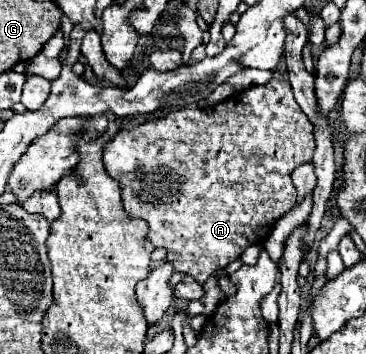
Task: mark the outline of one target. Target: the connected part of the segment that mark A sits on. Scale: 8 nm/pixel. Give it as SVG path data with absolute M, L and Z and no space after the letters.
M271 79L265 85L239 91L211 109L169 111L165 117L155 117L135 129L121 129L103 149L103 163L107 173L123 187L125 211L149 223L151 243L167 249L167 261L175 265L175 271L205 283L215 269L239 259L245 247L267 239L277 219L295 205L291 171L309 163L313 153L313 123L297 105L289 81Z

